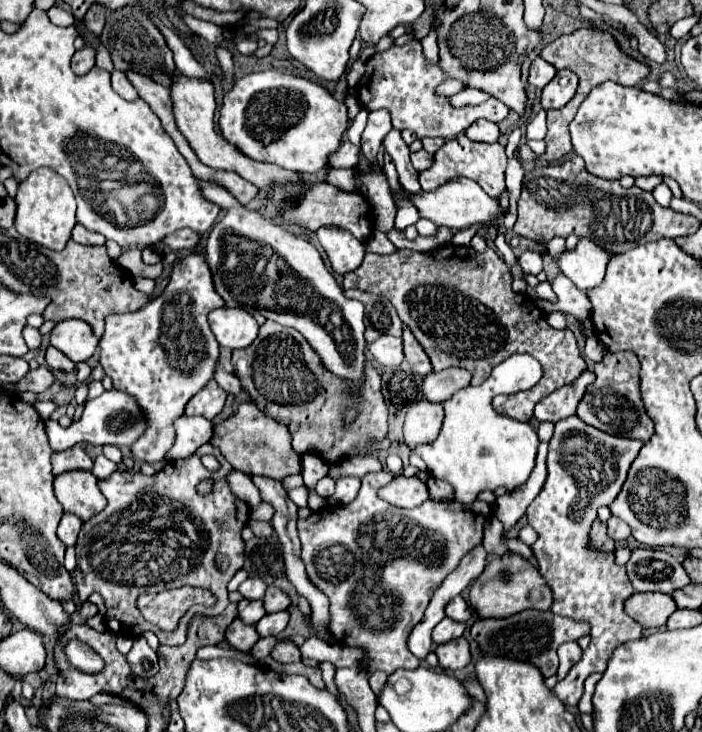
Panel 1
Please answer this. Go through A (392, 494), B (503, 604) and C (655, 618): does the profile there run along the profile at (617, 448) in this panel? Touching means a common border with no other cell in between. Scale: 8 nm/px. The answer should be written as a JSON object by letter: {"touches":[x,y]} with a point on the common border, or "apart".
{"A":"apart","B":{"touches":[547,586]},"C":{"touches":[628,614]}}

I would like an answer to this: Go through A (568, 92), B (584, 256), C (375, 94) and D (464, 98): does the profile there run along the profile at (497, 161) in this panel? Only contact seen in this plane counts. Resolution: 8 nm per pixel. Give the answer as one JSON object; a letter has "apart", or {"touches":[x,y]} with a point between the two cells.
{"A":"apart","B":"apart","C":{"touches":[454,136]},"D":"apart"}

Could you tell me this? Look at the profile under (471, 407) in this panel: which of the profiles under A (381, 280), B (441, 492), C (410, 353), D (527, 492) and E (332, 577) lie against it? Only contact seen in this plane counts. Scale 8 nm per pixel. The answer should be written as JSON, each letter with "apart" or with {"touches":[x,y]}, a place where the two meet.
{"A":{"touches":[512,393]},"B":{"touches":[445,483]},"C":"apart","D":{"touches":[529,473]},"E":{"touches":[464,502]}}

